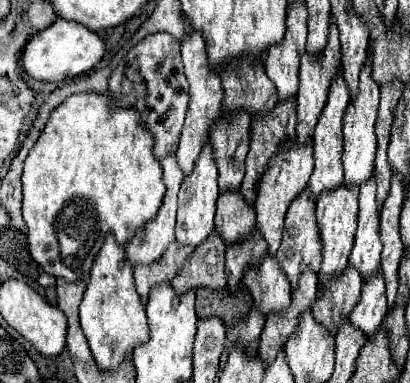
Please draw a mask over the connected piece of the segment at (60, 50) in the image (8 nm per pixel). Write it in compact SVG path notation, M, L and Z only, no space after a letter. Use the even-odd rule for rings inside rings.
M57 18L49 28L37 32L25 44L25 48L23 48L23 68L35 80L63 82L69 76L75 78L83 72L93 70L101 62L103 56L105 56L105 42L103 42L103 38L99 38L97 32L85 28L83 24Z

